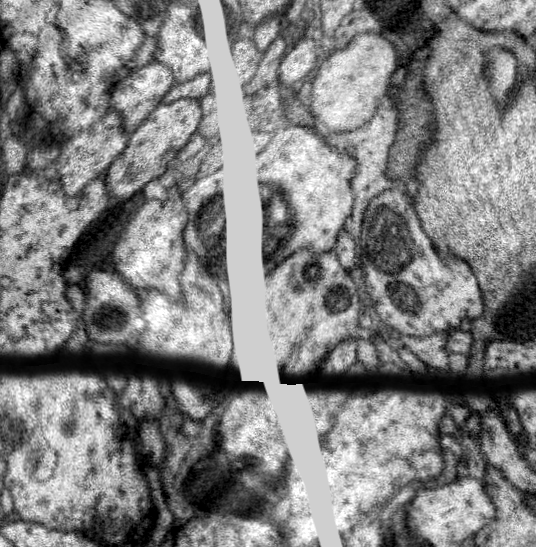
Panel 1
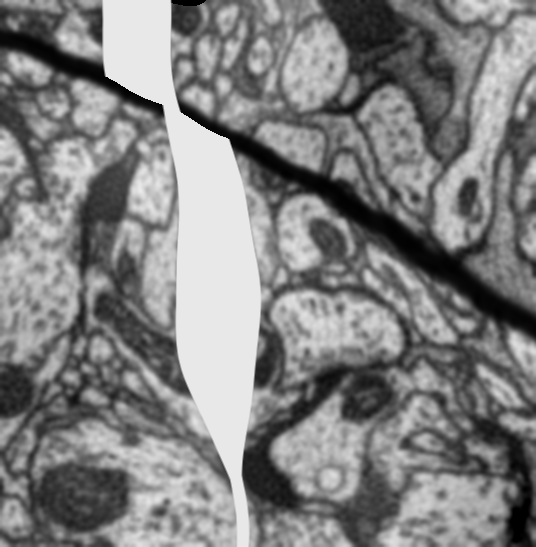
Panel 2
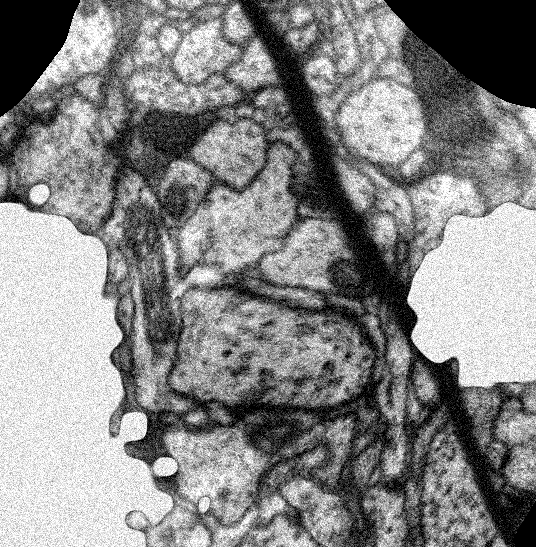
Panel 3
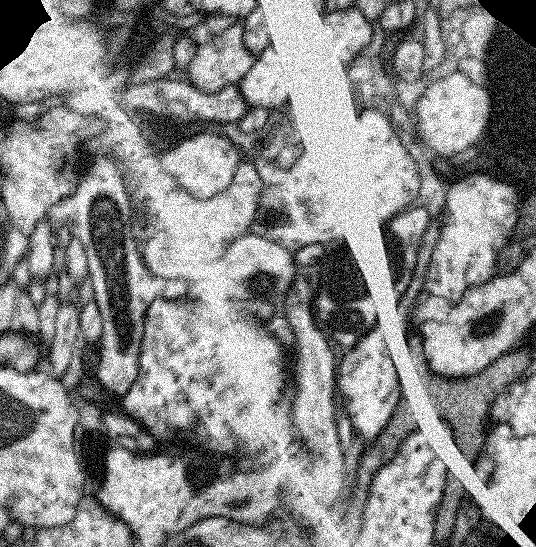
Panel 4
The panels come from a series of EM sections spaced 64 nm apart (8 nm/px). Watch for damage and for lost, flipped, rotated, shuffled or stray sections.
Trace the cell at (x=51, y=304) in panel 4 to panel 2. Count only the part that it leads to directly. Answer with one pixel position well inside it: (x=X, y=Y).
(x=93, y=397)

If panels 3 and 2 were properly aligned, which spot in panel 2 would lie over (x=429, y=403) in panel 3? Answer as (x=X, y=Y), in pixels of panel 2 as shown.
(x=477, y=318)

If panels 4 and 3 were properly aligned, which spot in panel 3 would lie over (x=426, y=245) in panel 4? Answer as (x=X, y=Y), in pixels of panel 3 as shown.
(x=401, y=247)

